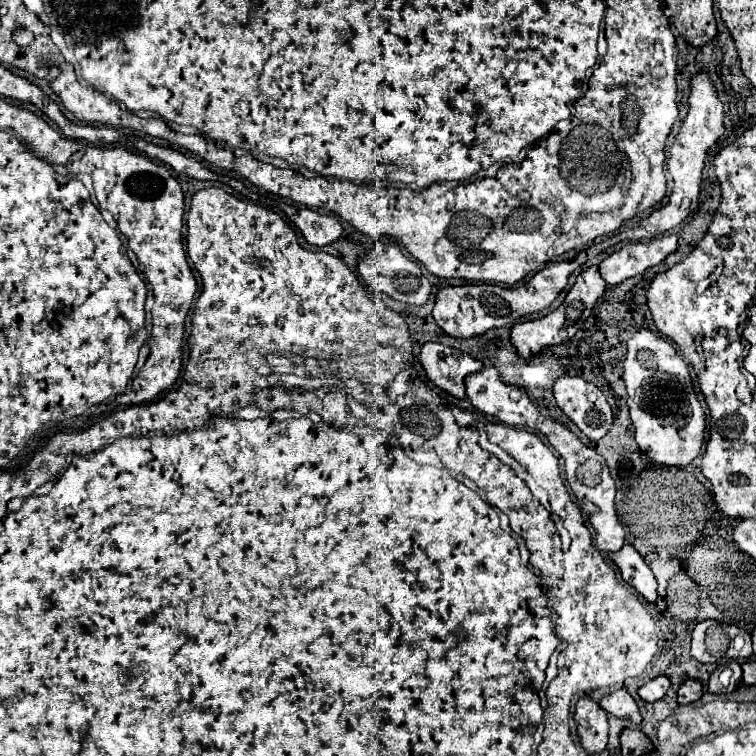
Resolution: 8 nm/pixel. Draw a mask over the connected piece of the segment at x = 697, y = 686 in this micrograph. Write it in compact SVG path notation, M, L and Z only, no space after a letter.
M691 678L691 680L687 680L687 682L679 688L677 696L679 696L679 698L677 698L679 704L691 704L691 702L697 702L697 700L703 696L703 684L701 684L699 680Z

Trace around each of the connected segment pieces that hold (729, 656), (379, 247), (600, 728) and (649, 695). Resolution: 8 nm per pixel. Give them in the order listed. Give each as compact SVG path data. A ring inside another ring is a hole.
M703 620L695 624L693 642L691 642L691 656L705 664L729 662L735 658L749 658L751 656L751 634L735 624L723 624L717 620ZM743 636L745 646L741 652L733 648L733 638Z
M375 244L359 260L357 270L361 272L362 280L369 288L375 288L377 292L383 292L395 300L401 300L405 304L415 304L415 306L421 306L429 300L431 294L429 280L423 276L419 264L407 258L397 244Z
M581 698L575 710L577 734L587 754L599 754L607 746L607 712L591 698Z
M657 676L657 678L653 678L651 682L647 682L645 686L639 688L639 696L645 702L657 702L667 694L669 686L671 686L671 682L669 682L667 676Z

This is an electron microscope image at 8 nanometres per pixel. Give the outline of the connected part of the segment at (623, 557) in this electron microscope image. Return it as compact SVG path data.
M625 544L617 554L611 552L609 558L619 566L623 580L633 586L647 602L653 604L657 600L657 580L647 562L631 544Z

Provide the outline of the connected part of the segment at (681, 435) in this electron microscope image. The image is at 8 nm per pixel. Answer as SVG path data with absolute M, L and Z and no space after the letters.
M639 328L627 342L627 356L623 360L623 368L623 380L629 394L627 406L631 412L631 422L635 426L635 440L639 448L657 464L679 468L687 466L701 452L701 444L705 438L705 412L693 390L693 382L685 360L667 340L659 338L659 334L649 328Z

